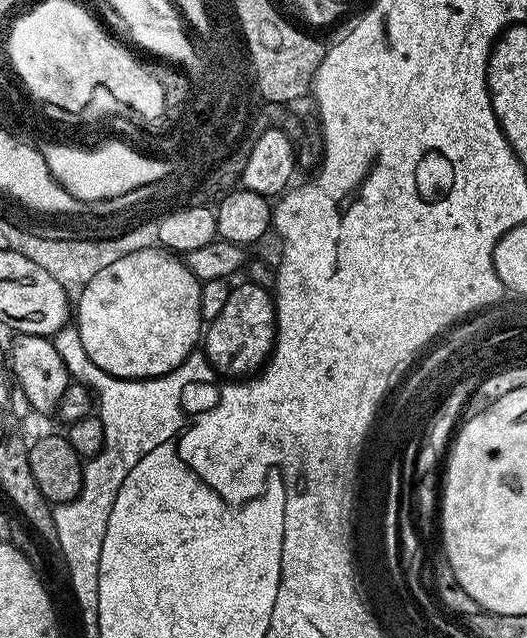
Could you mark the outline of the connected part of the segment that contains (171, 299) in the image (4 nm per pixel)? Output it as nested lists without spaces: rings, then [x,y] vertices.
[[[161,247],[132,251],[93,276],[92,281],[76,297],[78,341],[84,343],[86,357],[113,377],[159,377],[171,373],[195,352],[204,322],[200,315],[202,282],[188,271],[185,260]]]

